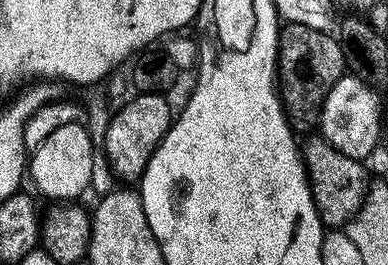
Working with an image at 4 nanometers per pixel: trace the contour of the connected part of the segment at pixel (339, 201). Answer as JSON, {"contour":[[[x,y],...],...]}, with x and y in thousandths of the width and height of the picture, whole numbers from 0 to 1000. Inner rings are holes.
{"contour":[[[799,502],[786,525],[773,555],[778,615],[789,630],[799,725],[820,815],[830,826],[830,853],[840,864],[889,860],[902,823],[933,785],[933,762],[943,755],[948,672],[943,675],[943,645],[933,634],[941,626],[907,592],[887,592],[887,577],[866,566],[843,525],[830,521],[827,506]]]}

